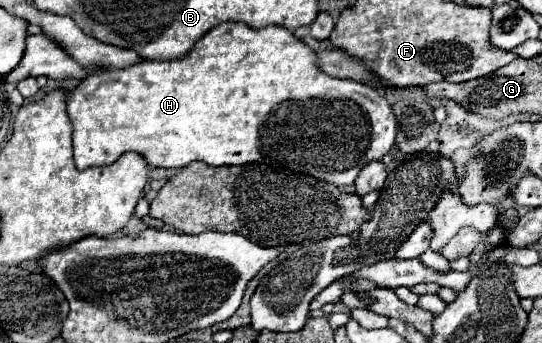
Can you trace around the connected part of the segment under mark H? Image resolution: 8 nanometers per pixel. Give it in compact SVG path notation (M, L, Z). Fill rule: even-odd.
M225 22L217 28L213 28L207 36L203 36L185 58L181 60L165 60L165 62L143 62L137 66L129 66L123 70L107 70L107 72L97 72L93 76L87 76L85 80L79 82L79 86L71 92L69 102L67 102L67 114L73 124L73 144L77 146L75 150L75 164L79 170L91 168L91 166L101 166L101 164L111 164L115 162L123 152L137 152L145 156L147 164L151 166L161 166L161 168L185 168L193 160L203 160L207 164L217 164L217 166L233 166L233 164L247 164L247 162L277 162L277 166L285 166L285 170L301 172L307 176L313 176L317 180L335 184L335 186L349 186L355 182L359 172L373 160L381 160L395 144L395 134L397 134L397 120L395 114L385 100L385 96L361 82L353 82L347 78L333 78L327 76L319 64L317 64L317 54L299 38L295 38L287 28L283 26L267 26L261 30L253 30L245 26L243 22Z

